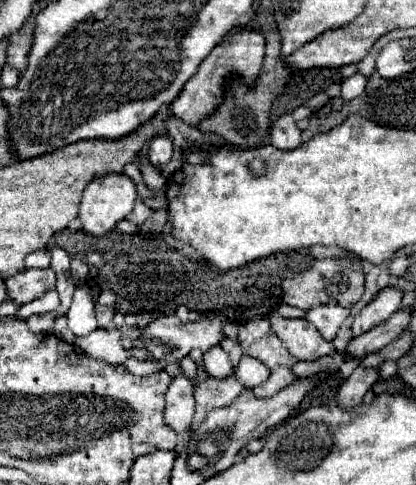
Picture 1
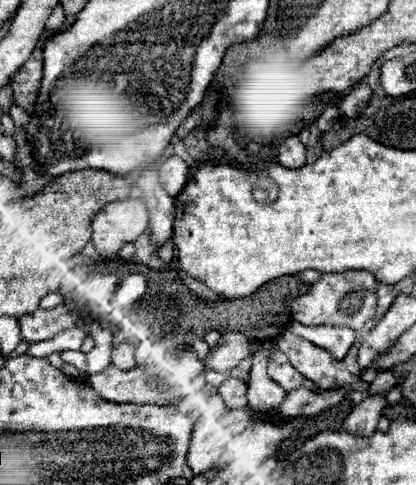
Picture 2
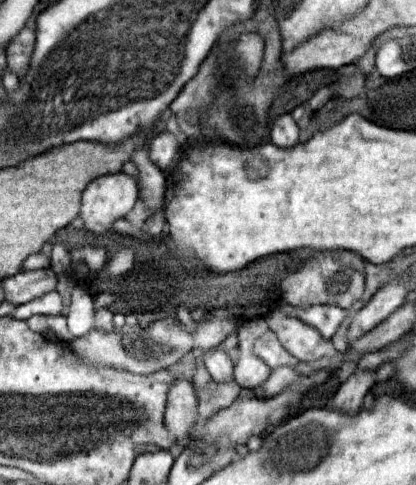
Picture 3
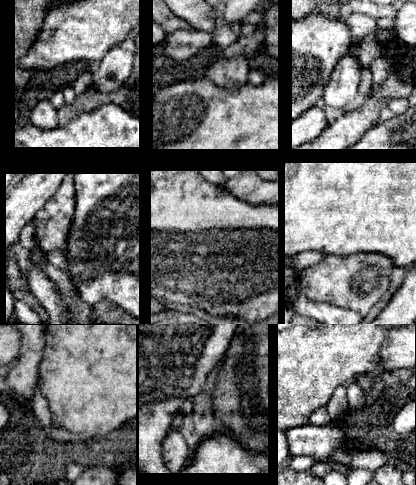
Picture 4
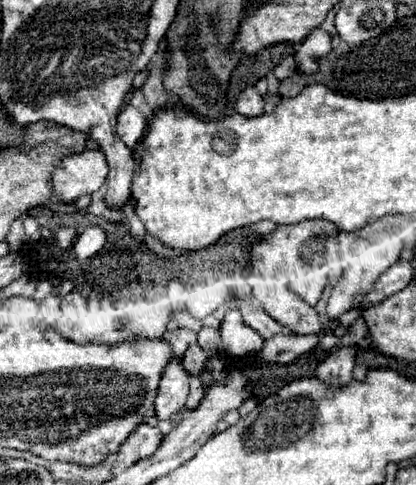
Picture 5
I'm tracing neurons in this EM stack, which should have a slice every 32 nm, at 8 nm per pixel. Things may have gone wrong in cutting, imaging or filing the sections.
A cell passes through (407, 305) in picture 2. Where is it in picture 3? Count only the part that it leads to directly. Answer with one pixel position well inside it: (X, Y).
(393, 294)

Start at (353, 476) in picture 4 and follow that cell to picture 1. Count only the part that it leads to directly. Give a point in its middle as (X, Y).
(82, 315)

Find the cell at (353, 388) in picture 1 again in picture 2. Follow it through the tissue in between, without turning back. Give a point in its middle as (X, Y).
(363, 421)

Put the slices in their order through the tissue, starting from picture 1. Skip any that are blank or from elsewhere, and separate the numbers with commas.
1, 3, 2, 5, 4

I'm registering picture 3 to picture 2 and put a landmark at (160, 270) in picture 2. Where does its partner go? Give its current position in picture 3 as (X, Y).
(149, 244)

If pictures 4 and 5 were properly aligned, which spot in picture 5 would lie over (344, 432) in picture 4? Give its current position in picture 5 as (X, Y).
(24, 264)

